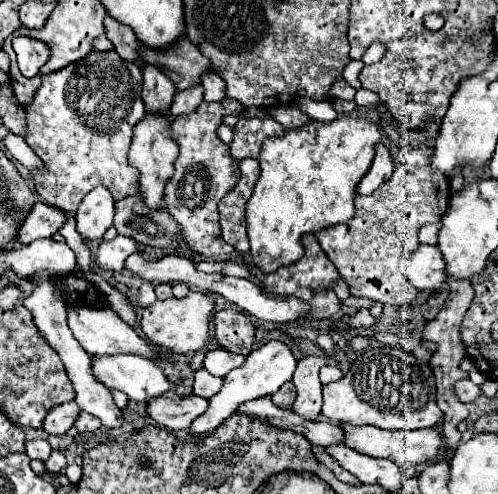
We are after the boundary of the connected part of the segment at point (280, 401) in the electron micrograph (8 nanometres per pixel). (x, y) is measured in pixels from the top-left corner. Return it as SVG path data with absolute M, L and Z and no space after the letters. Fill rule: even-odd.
M290 381L290 383L282 385L274 395L270 395L270 399L272 399L278 407L282 407L282 409L292 409L292 403L294 403L294 399L296 399L296 387L294 387L294 383Z

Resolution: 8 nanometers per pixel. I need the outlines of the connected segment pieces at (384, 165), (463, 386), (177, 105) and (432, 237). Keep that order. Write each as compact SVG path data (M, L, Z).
M376 143L376 155L374 155L372 167L358 183L358 193L360 195L374 193L386 179L390 179L392 171L394 171L394 161L390 157L390 151L382 143Z
M460 379L460 381L456 381L456 383L454 383L454 391L456 391L456 395L458 395L458 399L460 399L462 403L470 403L470 401L474 401L474 399L482 393L480 387L474 385L470 379Z
M202 85L192 87L190 91L182 91L174 95L172 107L170 107L170 115L178 117L178 115L188 115L192 111L198 109L198 105L202 103Z
M440 221L424 225L418 233L419 242L423 244L437 245L438 231L440 230L440 227Z

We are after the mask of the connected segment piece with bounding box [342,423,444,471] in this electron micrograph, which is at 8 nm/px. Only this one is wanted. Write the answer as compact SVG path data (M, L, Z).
M346 423L342 425L342 429L346 431L346 445L350 445L352 449L366 453L370 457L378 457L378 459L390 459L394 461L402 471L416 467L420 463L432 461L438 451L442 449L444 441L442 435L436 427L432 429L418 429L418 431L382 431L378 427L346 427Z

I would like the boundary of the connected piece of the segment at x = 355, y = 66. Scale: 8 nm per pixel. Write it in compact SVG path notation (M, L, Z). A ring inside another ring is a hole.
M350 61L350 63L344 67L344 71L342 71L342 75L344 75L346 83L348 83L350 87L354 87L354 89L360 89L358 75L360 75L362 67L364 67L364 63L362 63L362 61Z

